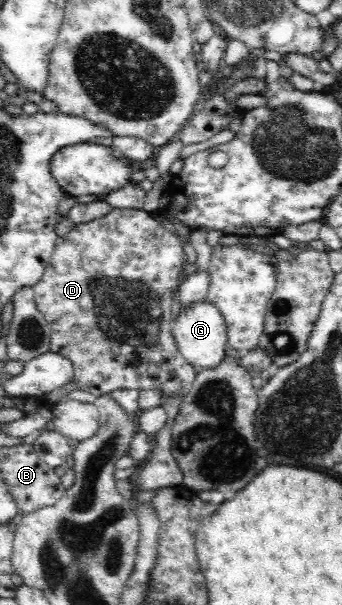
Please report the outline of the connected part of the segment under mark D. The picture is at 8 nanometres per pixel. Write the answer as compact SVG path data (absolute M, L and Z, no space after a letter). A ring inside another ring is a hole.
M113 208L99 219L87 223L74 224L72 230L63 237L56 239L55 252L45 268L41 279L32 287L36 308L43 314L51 328L49 350L55 354L63 355L73 364L74 376L72 381L78 389L91 393L96 398L108 395L119 389L137 389L139 392L146 389L157 389L163 392L163 401L173 398L188 389L195 379L197 369L185 361L183 354L179 352L172 334L171 303L173 296L178 291L183 276L183 266L186 263L186 255L181 240L177 235L161 226L152 214L141 209L117 209Z

